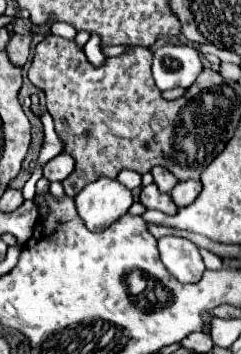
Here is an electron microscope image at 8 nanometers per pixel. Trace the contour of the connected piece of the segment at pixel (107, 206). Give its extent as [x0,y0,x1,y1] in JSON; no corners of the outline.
[74,178,132,232]

